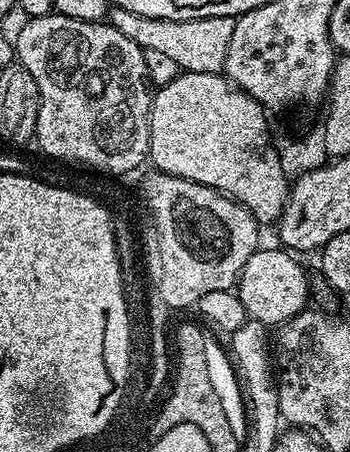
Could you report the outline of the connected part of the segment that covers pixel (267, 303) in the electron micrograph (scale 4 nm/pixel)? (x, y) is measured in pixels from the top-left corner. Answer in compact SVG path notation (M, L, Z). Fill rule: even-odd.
M261 247L246 262L240 271L238 294L242 298L242 306L246 306L249 317L267 326L279 326L284 321L294 318L305 311L308 300L308 276L299 264L297 257L283 247Z

